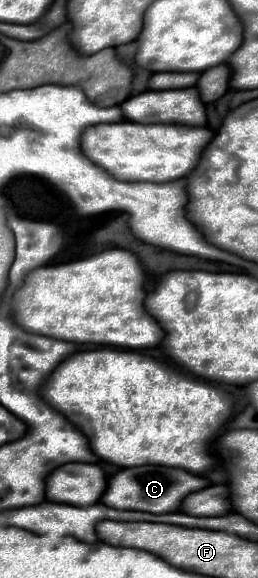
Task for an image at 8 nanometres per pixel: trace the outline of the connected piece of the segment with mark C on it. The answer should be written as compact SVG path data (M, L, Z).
M139 466L139 468L123 468L109 476L107 490L101 498L105 506L117 508L117 510L145 510L151 514L165 514L165 512L177 512L181 500L207 486L209 482L197 474L191 474L187 470L179 468L165 468L165 466Z

